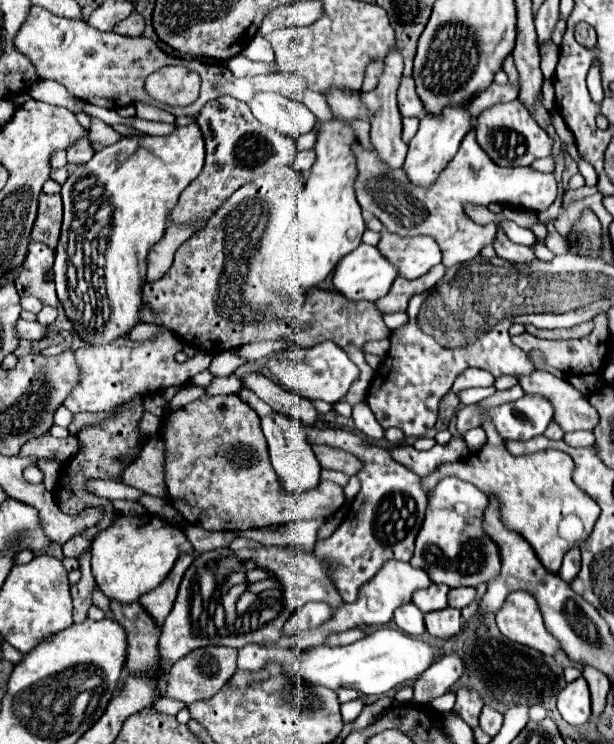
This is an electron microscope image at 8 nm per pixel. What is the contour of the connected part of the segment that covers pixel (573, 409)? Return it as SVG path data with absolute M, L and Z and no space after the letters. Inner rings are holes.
M534 370L532 374L516 378L526 394L540 394L554 404L554 420L564 432L594 430L598 426L598 412L590 406L588 398L564 378L546 370Z

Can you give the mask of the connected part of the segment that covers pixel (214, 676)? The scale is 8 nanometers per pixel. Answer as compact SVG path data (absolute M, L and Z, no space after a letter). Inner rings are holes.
M206 646L206 648L192 650L190 654L180 658L170 668L162 696L180 700L184 704L192 704L192 702L198 702L198 700L212 698L236 672L236 656L238 656L238 650L222 648L222 646Z

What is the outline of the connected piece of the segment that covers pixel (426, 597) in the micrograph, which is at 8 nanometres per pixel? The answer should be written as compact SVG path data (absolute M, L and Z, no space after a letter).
M430 584L426 590L418 590L412 596L412 602L424 612L434 612L434 610L444 610L446 604L446 594L448 594L448 586L446 584Z

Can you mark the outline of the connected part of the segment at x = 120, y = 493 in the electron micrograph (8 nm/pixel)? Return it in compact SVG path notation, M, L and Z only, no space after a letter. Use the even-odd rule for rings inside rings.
M96 480L96 482L90 482L88 486L90 486L90 490L98 490L98 496L110 498L110 500L116 500L116 498L138 500L138 496L144 496L142 490L138 490L138 488L134 488L134 486L128 486L128 484L122 484L122 482Z

